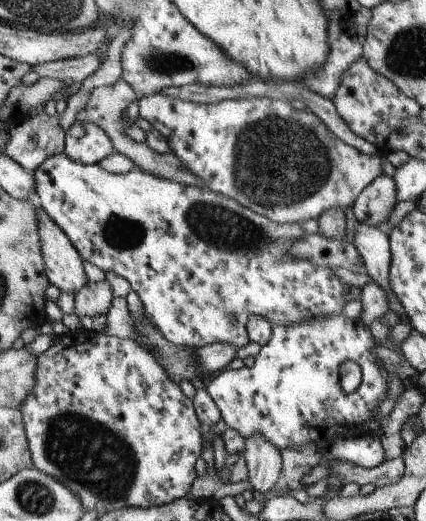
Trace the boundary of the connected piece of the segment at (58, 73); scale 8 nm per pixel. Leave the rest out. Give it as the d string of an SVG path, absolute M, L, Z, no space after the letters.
M93 53L86 55L85 57L71 58L66 60L55 60L52 62L43 62L37 65L30 66L31 71L35 72L39 78L53 78L59 83L73 81L82 81L87 77L87 75L91 75L103 62L102 60Z

